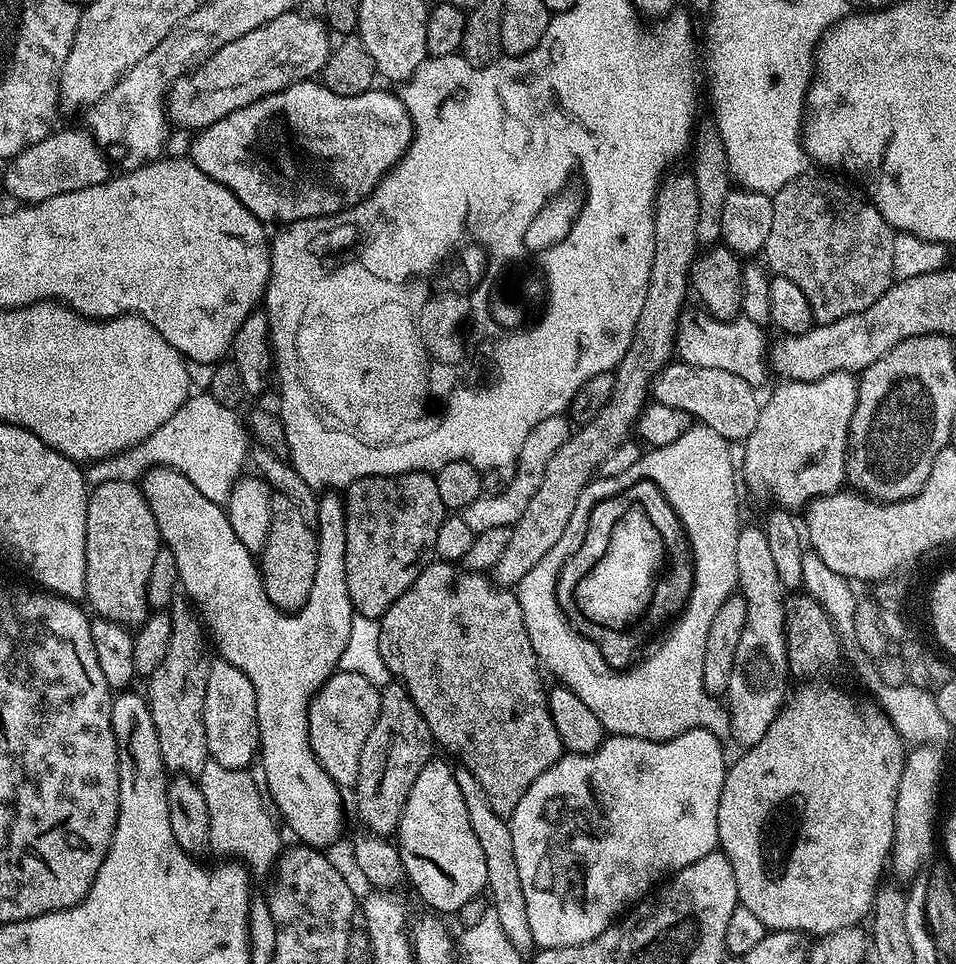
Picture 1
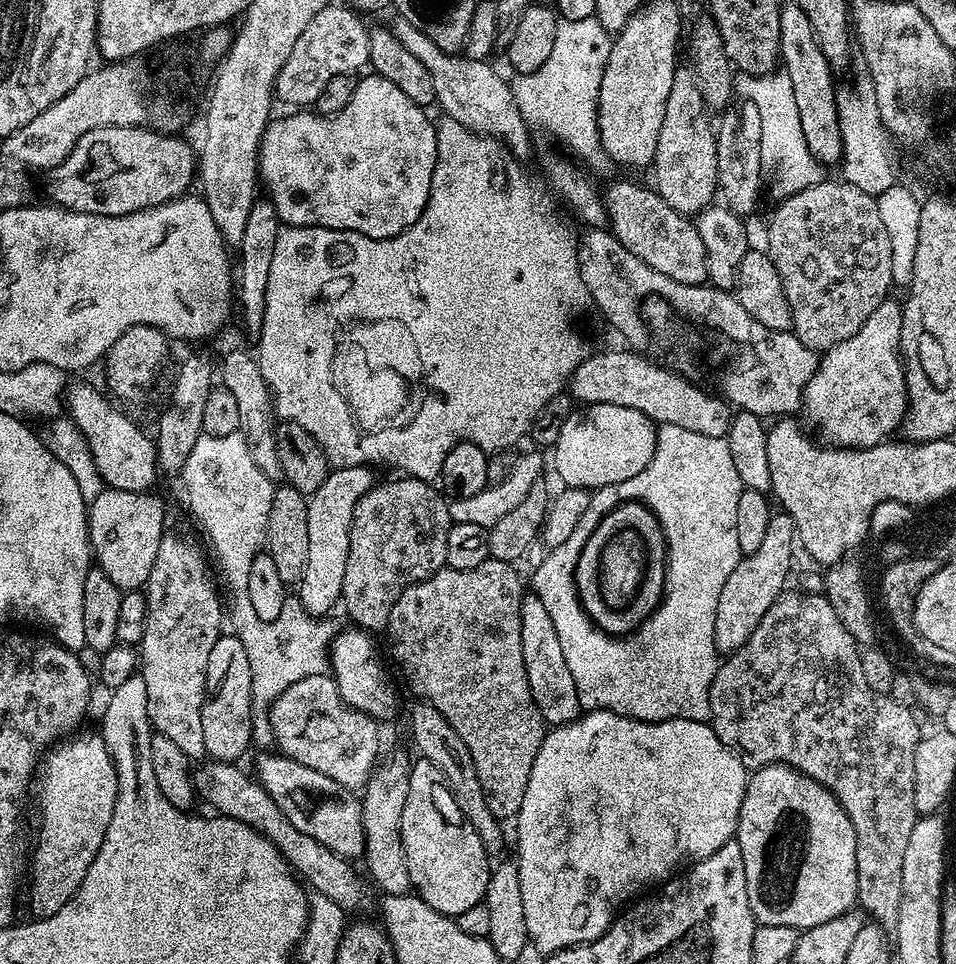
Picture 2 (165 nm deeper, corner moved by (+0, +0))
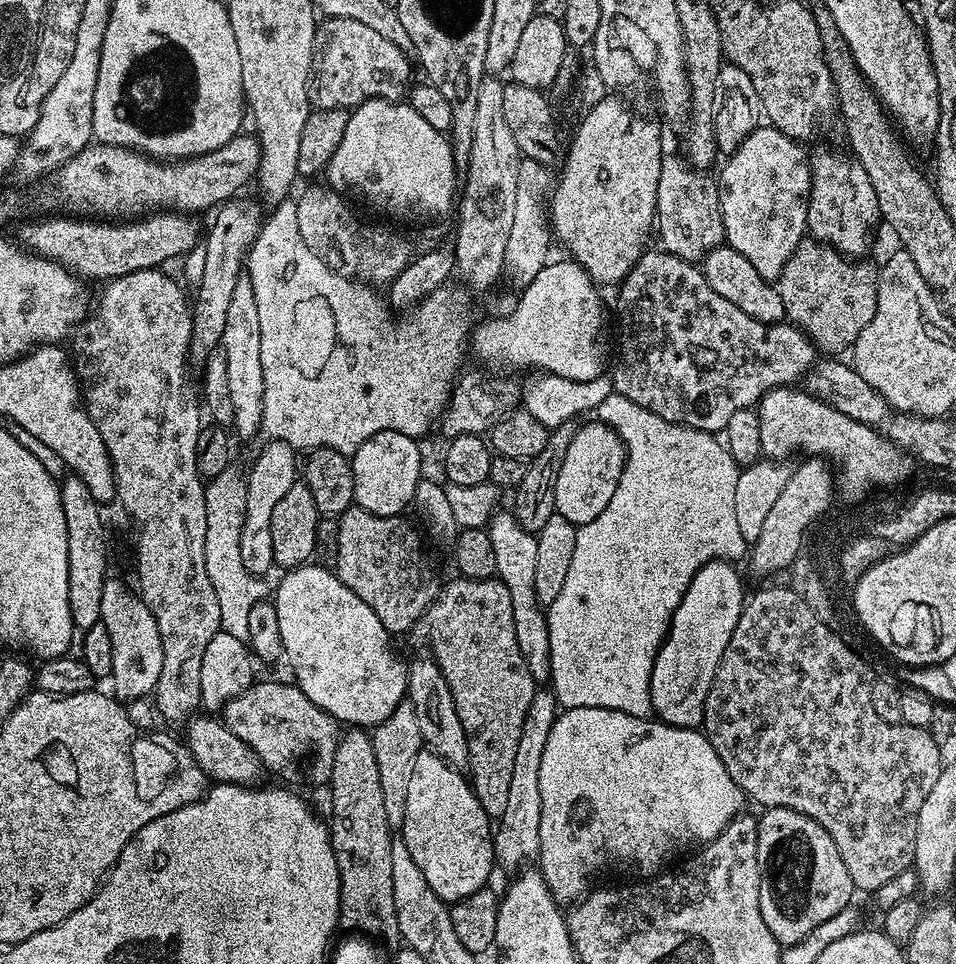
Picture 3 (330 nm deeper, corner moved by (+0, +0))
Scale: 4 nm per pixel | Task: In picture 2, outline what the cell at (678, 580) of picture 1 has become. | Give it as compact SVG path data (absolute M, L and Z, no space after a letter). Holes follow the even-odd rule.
M629 502L620 504L614 510L610 510L602 518L602 522L598 522L598 526L594 530L594 534L590 534L590 538L586 542L586 546L582 546L582 554L576 563L576 592L580 595L582 606L586 610L586 614L596 624L601 632L608 633L609 636L617 638L627 637L629 634L635 633L636 629L651 616L656 608L657 601L664 595L664 582L666 579L666 545L664 542L664 531L658 522L658 518L645 504L637 504ZM627 526L636 526L637 531L644 535L649 547L649 556L651 556L651 564L648 567L648 576L644 582L644 589L641 592L641 598L636 600L634 610L630 614L609 615L609 608L605 604L600 604L600 596L596 590L596 559L599 556L600 548L604 547L604 541L612 532Z

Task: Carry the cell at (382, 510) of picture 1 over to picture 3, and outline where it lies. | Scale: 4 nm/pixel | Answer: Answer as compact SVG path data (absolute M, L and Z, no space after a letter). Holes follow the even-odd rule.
M353 506L338 517L334 541L336 577L374 610L389 634L411 633L442 587L419 530L404 519L403 515L381 516L368 506Z

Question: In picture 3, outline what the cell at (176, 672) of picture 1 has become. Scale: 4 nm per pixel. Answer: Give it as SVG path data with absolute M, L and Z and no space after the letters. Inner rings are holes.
M143 268L142 270L134 270L125 276L118 276L115 280L107 281L103 285L104 293L100 296L100 301L95 301L94 307L89 311L88 315L84 317L81 324L76 325L74 331L71 333L70 341L72 340L72 348L70 347L70 355L72 363L76 369L76 379L80 381L80 391L84 402L84 408L90 414L90 418L94 422L94 426L98 426L98 434L102 434L102 442L106 442L106 450L112 459L112 473L116 475L116 496L118 500L124 503L126 511L132 515L134 523L140 527L140 533L136 536L136 580L140 597L146 602L146 606L150 606L150 614L154 614L154 622L158 622L158 634L162 634L162 674L158 674L158 678L154 681L154 699L156 701L156 709L160 711L161 721L172 724L180 724L180 726L187 725L188 721L193 716L197 715L198 709L201 707L200 691L202 690L202 654L206 654L206 646L210 646L210 638L214 638L214 634L221 631L220 619L222 618L222 610L218 610L218 594L214 594L214 582L210 582L210 574L206 574L206 494L204 489L206 487L205 481L202 479L199 470L196 468L196 447L198 446L198 434L202 427L200 421L200 408L202 412L202 404L199 399L196 400L192 397L192 384L188 381L188 368L190 369L190 361L188 359L188 351L190 350L190 334L192 333L192 306L189 297L184 297L184 292L171 280L170 277L164 273L160 268Z

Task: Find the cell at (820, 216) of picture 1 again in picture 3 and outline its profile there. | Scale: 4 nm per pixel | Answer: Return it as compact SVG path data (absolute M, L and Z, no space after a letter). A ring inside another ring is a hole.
M805 238L780 272L778 287L785 317L796 327L802 329L821 353L847 353L855 344L858 334L862 334L862 330L870 326L870 318L874 318L874 310L878 306L878 286L876 285L878 268L875 263L873 265L860 263L864 262L849 262L836 249L828 247L827 244Z

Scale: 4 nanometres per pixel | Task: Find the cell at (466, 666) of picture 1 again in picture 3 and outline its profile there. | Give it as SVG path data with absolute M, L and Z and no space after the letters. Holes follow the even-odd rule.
M499 578L490 580L455 579L449 584L447 581L441 587L435 602L424 611L424 617L416 623L414 632L415 635L420 635L428 643L428 648L432 651L429 652L431 660L436 663L438 670L442 670L442 678L446 678L446 686L450 686L450 690L454 694L454 710L458 710L458 719L462 721L462 730L466 730L467 771L470 773L470 783L474 794L478 798L478 802L482 802L482 810L486 810L489 818L499 818L502 814L506 814L506 801L510 798L510 781L514 775L514 757L518 750L518 741L522 739L522 722L526 722L526 710L530 710L530 702L538 690L538 682L530 674L522 650L518 650L518 637L514 635L514 606L510 606L510 590L506 590L506 586Z

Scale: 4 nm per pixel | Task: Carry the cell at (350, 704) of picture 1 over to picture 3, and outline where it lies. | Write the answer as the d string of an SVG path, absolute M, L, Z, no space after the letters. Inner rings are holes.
M264 680L253 683L241 696L237 696L222 710L224 727L238 734L254 754L258 754L261 765L272 772L284 772L299 756L308 756L312 765L308 772L316 784L327 785L332 778L335 751L342 735L341 725L330 714L326 714L295 683L283 684L280 680Z

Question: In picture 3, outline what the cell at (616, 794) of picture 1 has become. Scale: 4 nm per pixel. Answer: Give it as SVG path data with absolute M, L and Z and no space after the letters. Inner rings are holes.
M566 708L557 715L554 726L550 726L550 738L546 738L546 750L542 750L542 767L538 769L538 786L542 790L542 826L540 827L540 855L538 871L543 874L550 894L561 905L568 906L579 901L593 887L592 879L599 872L608 872L613 868L616 872L637 872L637 877L652 878L663 873L664 868L679 852L687 848L708 844L734 817L741 815L746 794L730 778L730 770L722 766L722 758L718 758L718 750L708 741L703 731L695 728L679 728L663 724L660 720L646 716L631 716L618 710L605 708Z

